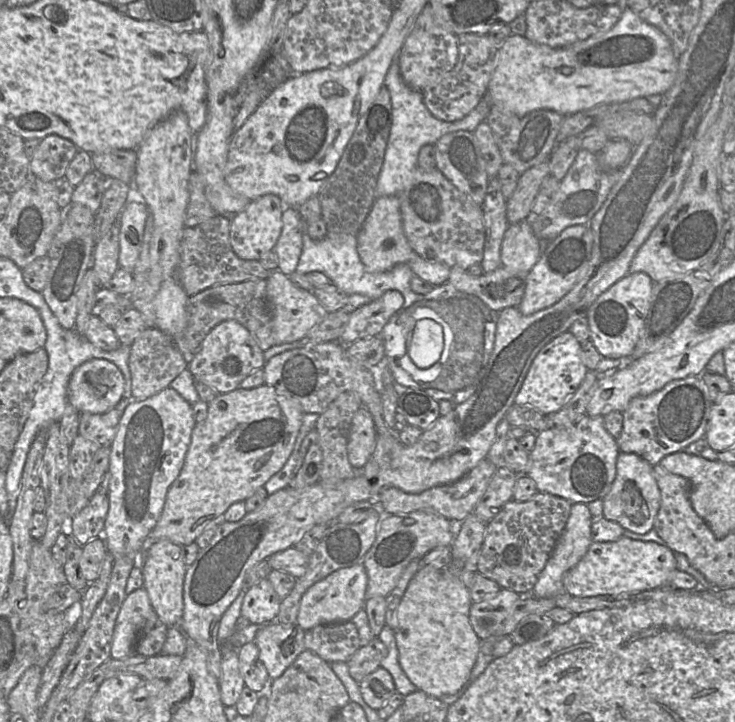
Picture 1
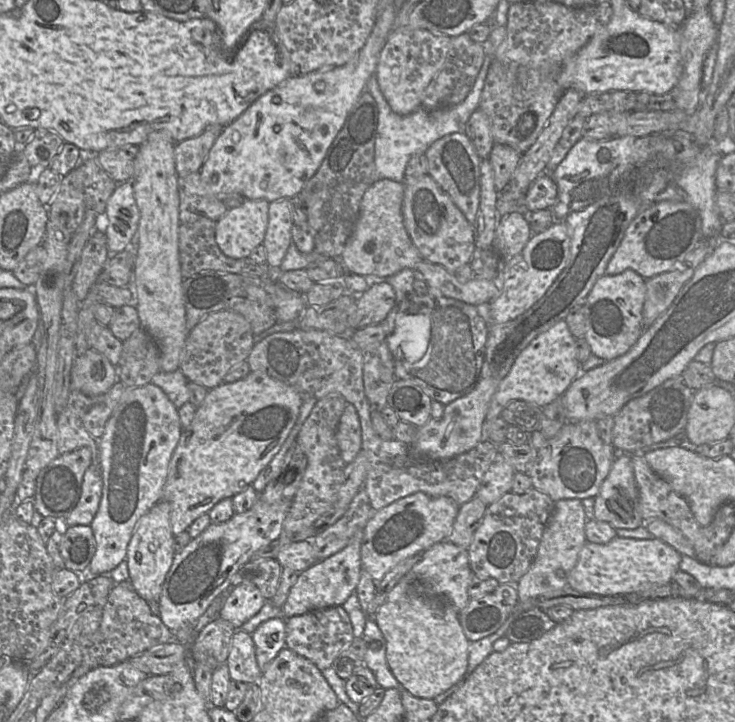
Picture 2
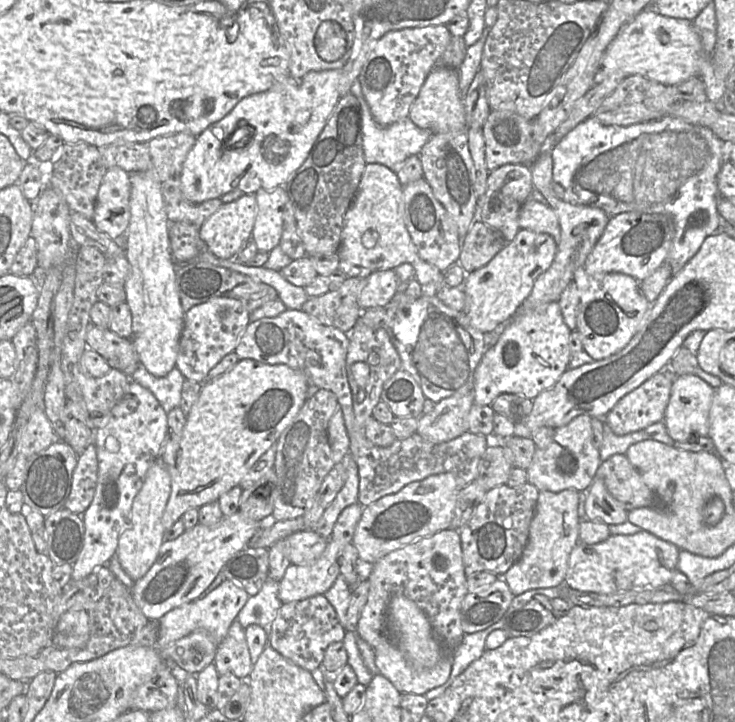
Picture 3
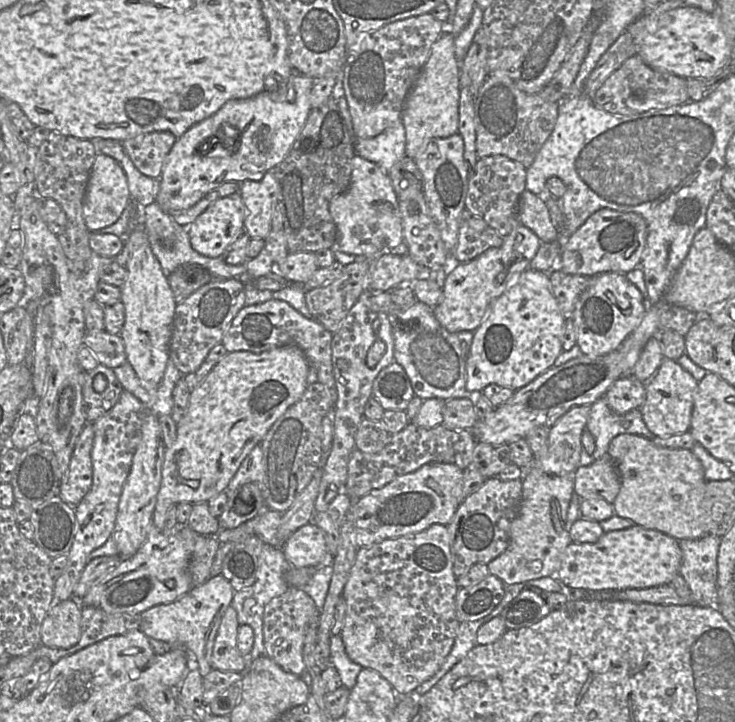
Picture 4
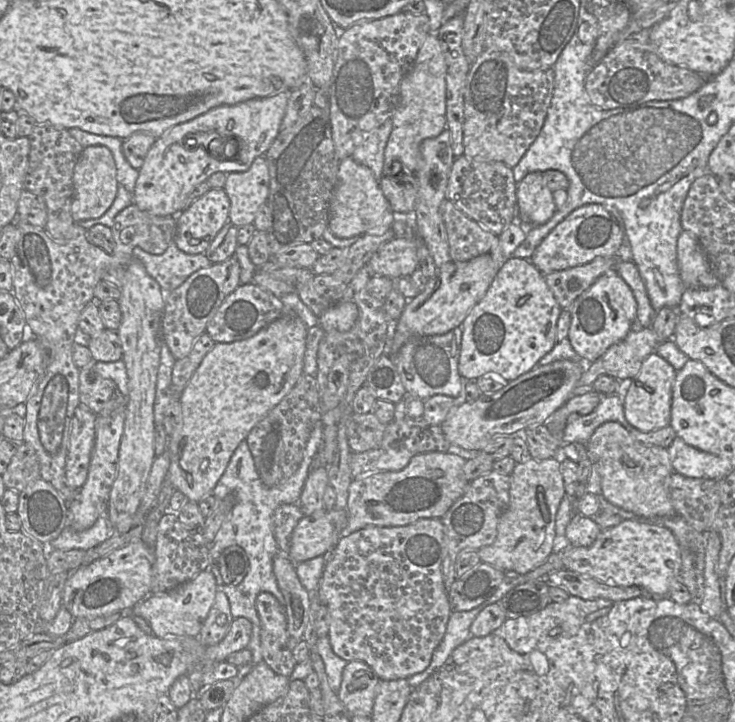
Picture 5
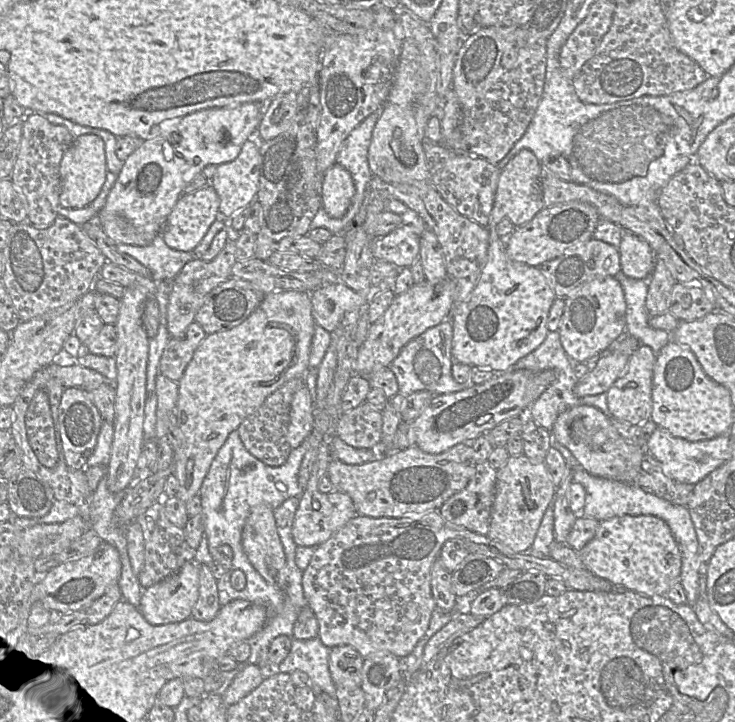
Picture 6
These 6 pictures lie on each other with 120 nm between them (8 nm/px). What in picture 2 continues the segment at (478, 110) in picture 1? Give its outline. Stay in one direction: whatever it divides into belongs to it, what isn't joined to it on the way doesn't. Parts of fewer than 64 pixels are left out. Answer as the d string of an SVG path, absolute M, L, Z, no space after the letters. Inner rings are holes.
M489 48L485 49L485 60L467 97L456 106L428 111L419 107L408 115L394 113L383 96L377 80L372 76L366 83L365 91L376 101L378 107L378 125L375 140L373 182L380 179L404 181L405 168L416 154L424 153L436 140L452 133L465 133L465 126L472 113L479 108L482 89L490 66Z

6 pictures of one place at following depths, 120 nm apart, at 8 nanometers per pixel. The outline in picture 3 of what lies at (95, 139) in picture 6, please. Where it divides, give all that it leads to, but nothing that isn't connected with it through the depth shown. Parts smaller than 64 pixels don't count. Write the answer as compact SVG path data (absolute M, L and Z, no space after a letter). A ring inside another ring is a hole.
M114 166L108 168L99 187L94 216L92 222L96 228L115 238L116 234L123 234L130 221L130 174L120 167Z

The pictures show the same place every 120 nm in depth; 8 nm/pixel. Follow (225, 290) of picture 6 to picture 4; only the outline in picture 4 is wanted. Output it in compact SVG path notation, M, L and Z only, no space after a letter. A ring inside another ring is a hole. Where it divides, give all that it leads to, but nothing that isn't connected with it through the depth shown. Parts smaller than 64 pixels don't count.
M273 298L260 304L242 307L233 318L221 344L228 352L251 351L254 353L285 345L296 345L304 352L309 366L315 368L318 382L328 388L336 388L332 364L332 338L333 333L317 320L308 319L289 303Z

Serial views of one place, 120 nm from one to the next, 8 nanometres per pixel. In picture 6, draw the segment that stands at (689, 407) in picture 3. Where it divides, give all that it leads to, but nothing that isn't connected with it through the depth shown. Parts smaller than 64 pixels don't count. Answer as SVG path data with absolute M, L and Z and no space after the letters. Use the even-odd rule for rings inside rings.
M639 345L629 358L625 374L606 392L609 410L617 420L629 424L642 424L651 420L655 362L656 353L645 345Z

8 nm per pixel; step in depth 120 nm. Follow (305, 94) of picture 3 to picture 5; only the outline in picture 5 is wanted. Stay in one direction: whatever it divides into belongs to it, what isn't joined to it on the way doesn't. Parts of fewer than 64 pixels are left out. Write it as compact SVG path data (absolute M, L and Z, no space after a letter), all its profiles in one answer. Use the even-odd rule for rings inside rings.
M287 90L285 93L254 98L234 105L220 105L192 120L170 128L164 135L157 138L138 170L138 178L132 193L133 204L140 210L156 216L177 216L184 210L187 197L212 174L247 171L257 157L264 156L279 135L290 94L291 90ZM204 145L229 145L233 146L233 152L230 156L220 156L211 149L205 148Z

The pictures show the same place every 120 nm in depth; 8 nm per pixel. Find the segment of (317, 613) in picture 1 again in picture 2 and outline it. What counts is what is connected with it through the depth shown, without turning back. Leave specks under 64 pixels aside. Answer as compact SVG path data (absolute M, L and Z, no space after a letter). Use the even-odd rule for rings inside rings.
M358 531L342 550L324 560L317 561L299 573L283 604L284 618L332 606L342 606L349 596L355 593L362 571L360 558L362 538L363 531Z

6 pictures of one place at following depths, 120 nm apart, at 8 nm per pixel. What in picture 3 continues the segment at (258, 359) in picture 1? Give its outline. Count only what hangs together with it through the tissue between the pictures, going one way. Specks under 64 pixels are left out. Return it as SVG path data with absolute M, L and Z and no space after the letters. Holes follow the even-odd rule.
M215 297L190 308L184 314L184 327L179 340L176 367L183 376L204 383L209 371L239 344L248 324L250 314L242 301L230 297Z

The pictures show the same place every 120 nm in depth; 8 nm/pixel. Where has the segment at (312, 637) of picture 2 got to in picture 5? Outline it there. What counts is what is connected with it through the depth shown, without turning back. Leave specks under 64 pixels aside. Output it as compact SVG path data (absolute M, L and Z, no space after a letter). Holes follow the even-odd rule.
M262 592L256 598L256 609L261 621L263 661L276 674L290 677L297 661L292 653L285 605L273 594Z

